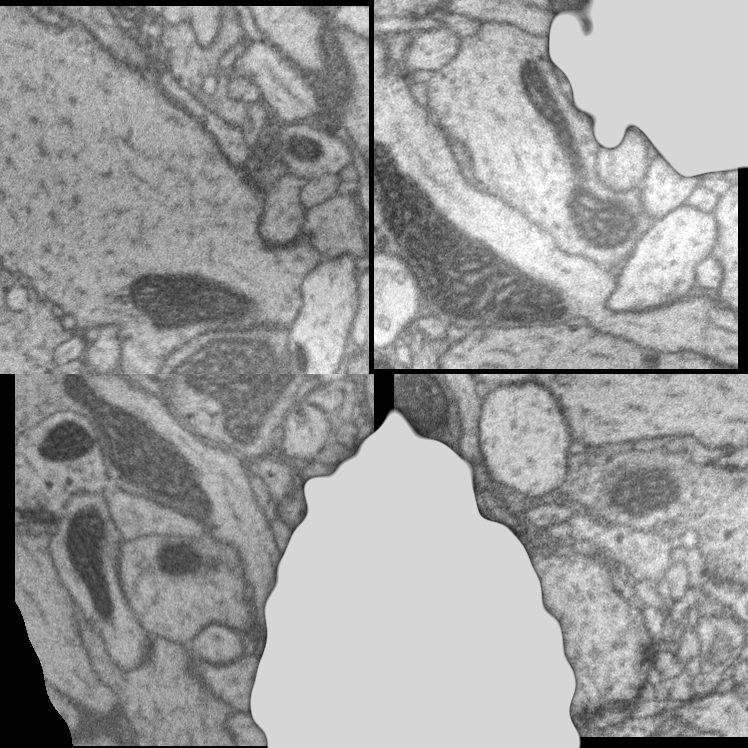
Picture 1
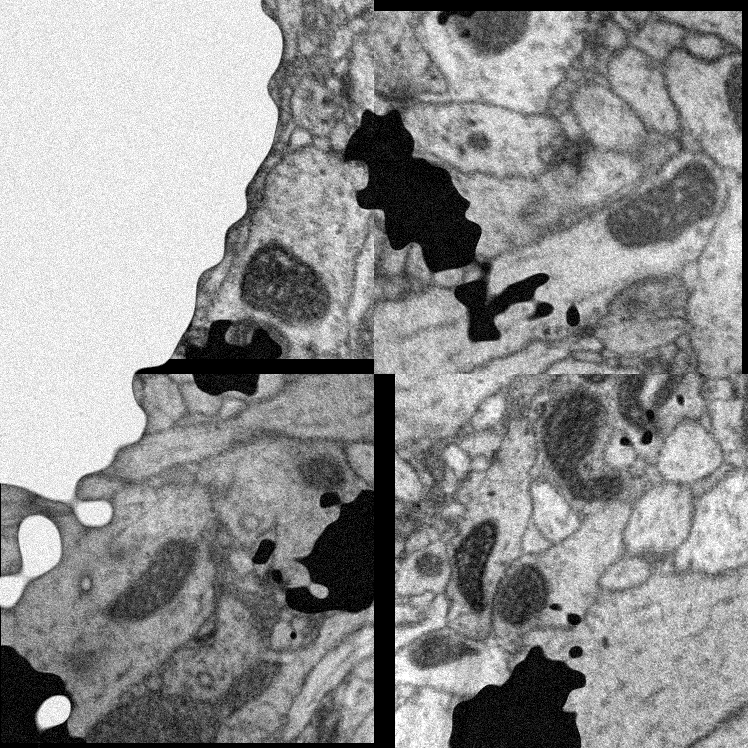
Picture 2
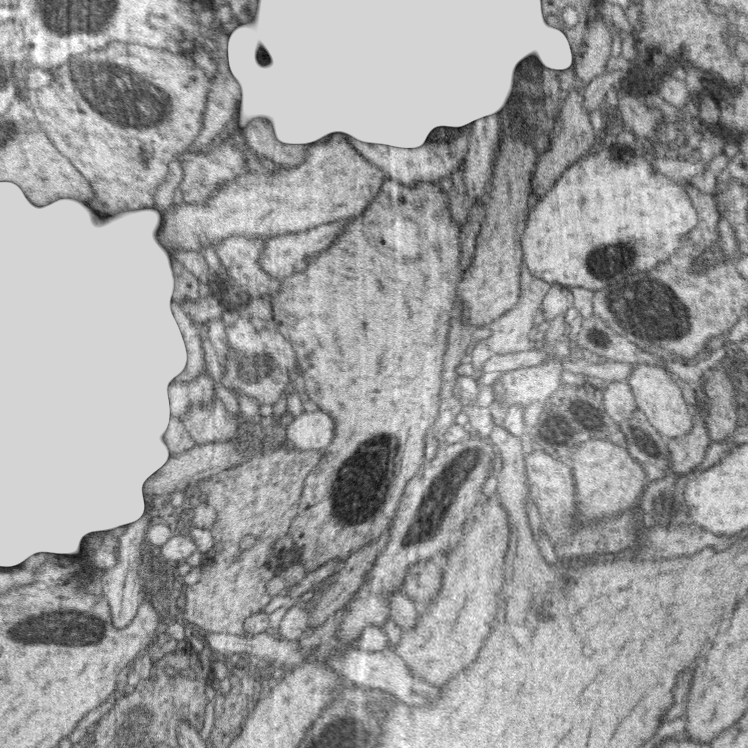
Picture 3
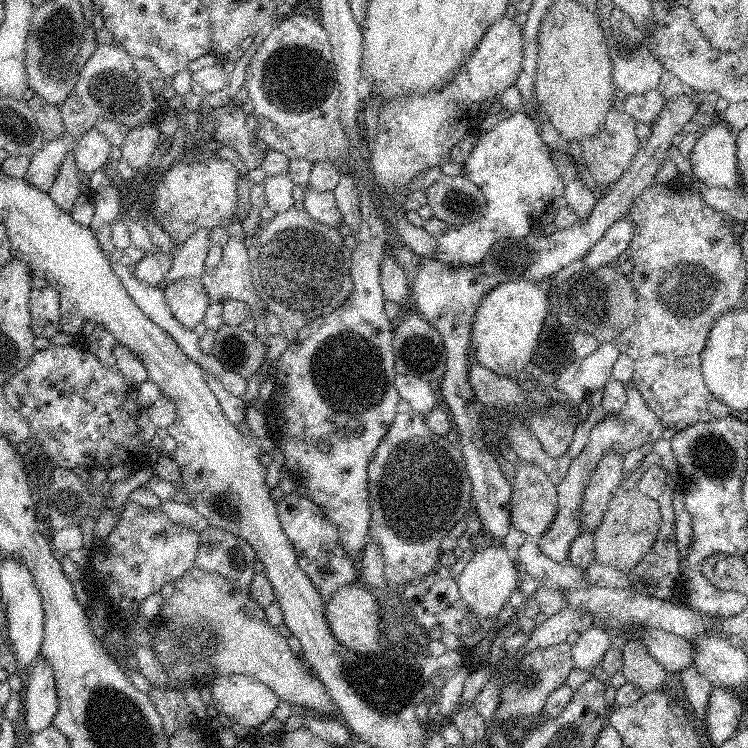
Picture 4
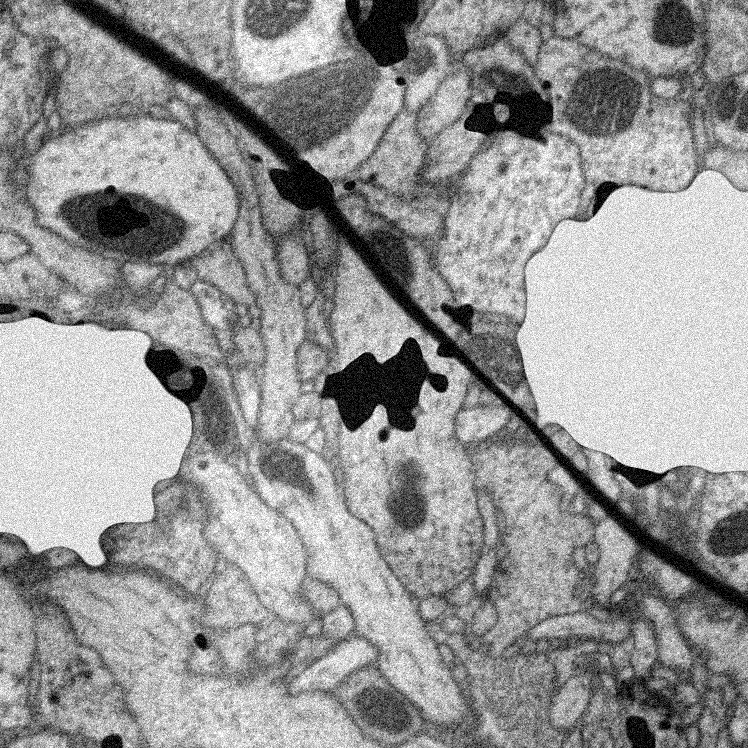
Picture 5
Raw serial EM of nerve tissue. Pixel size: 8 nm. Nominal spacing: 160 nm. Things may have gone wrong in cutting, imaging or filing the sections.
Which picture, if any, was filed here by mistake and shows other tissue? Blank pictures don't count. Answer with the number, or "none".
4

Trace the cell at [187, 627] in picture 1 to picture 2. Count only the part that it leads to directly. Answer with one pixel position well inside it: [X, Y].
[554, 588]

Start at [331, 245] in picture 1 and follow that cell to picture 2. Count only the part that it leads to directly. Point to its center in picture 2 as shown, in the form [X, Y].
[202, 399]

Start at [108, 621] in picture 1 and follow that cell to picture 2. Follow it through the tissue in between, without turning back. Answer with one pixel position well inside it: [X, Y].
[467, 666]

